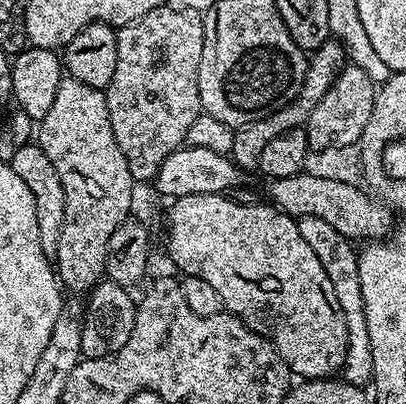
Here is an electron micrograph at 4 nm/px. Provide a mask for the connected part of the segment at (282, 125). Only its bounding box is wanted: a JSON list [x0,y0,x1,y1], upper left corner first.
[229,39,348,171]

